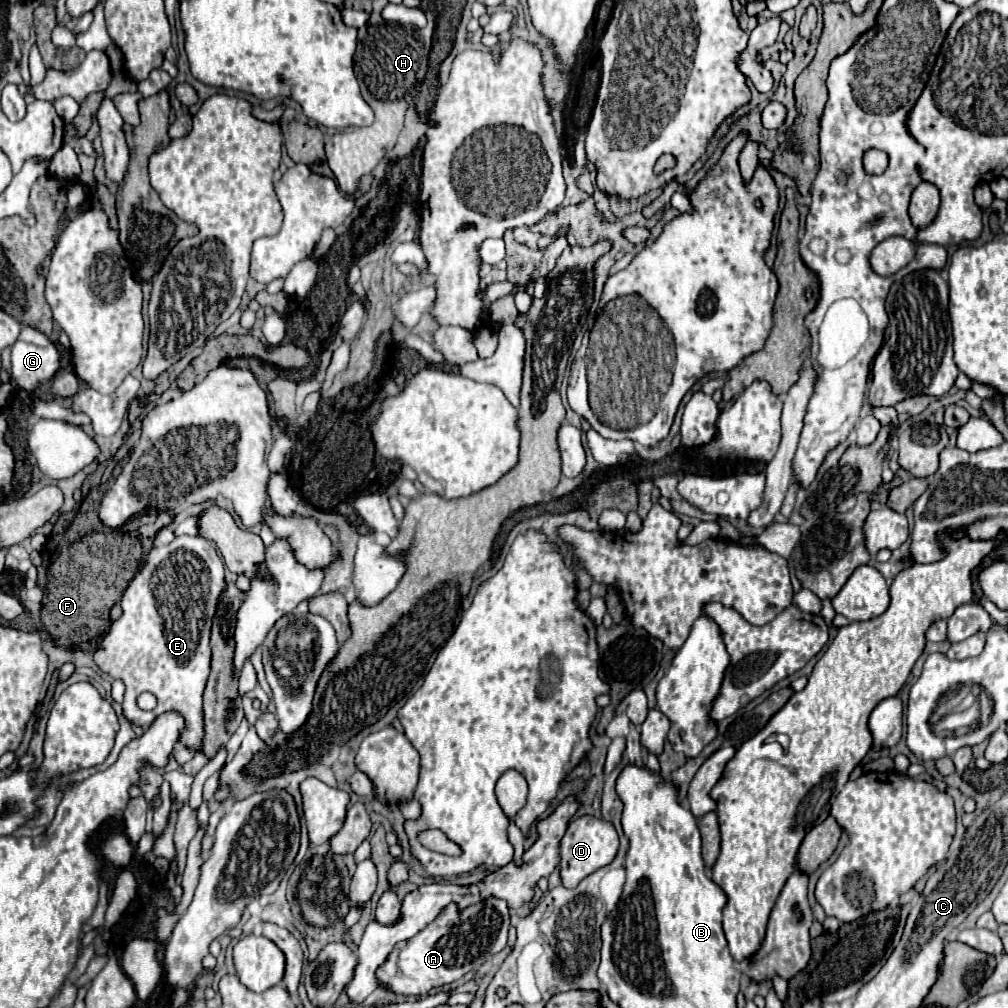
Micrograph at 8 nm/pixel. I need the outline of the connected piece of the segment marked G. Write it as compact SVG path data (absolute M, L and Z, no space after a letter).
M24 326L16 343L12 345L10 381L26 391L34 391L40 383L50 381L58 367L60 355L56 345L38 329Z

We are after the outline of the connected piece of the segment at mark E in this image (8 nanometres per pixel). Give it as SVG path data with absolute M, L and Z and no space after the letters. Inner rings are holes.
M180 535L170 545L152 547L142 571L130 581L122 595L122 617L112 621L102 635L98 649L94 651L94 663L114 679L122 679L126 695L122 701L124 717L136 725L148 727L164 711L180 711L186 719L186 729L180 737L184 747L200 747L202 737L202 693L210 673L210 625L216 611L218 597L224 589L224 563L216 553L216 547L204 537ZM150 691L156 695L158 705L154 711L142 711L136 705L140 693Z

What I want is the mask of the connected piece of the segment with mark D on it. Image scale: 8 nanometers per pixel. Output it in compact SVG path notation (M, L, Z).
M582 815L578 819L574 819L566 833L564 839L560 841L560 879L562 885L572 889L576 887L584 877L588 877L590 873L594 873L596 869L612 863L612 859L616 857L618 851L618 835L616 829L612 827L612 823L604 821L604 819L596 819L592 815Z

